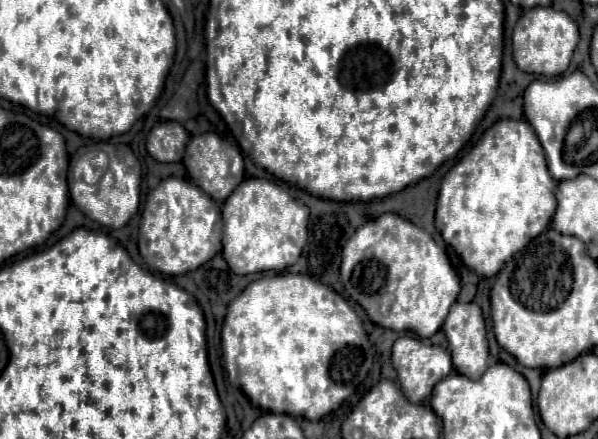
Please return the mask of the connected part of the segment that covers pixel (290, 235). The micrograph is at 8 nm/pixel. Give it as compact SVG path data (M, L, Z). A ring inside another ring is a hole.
M245 179L237 189L227 197L223 205L223 257L229 263L231 271L237 275L257 273L257 271L281 271L293 265L307 241L307 219L309 207L297 203L285 189L265 179Z

